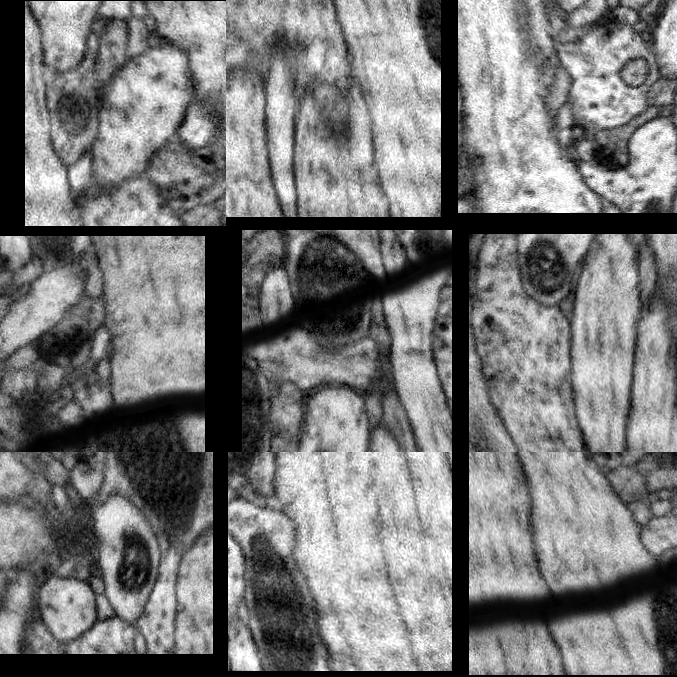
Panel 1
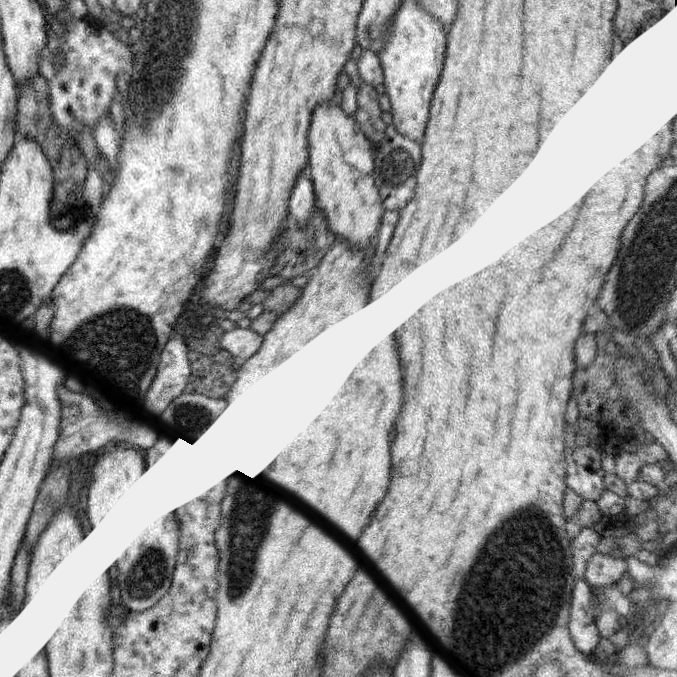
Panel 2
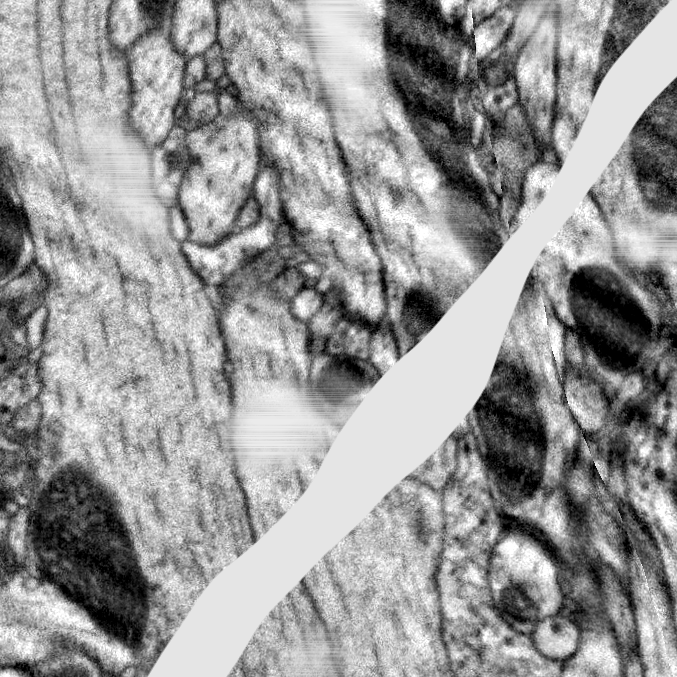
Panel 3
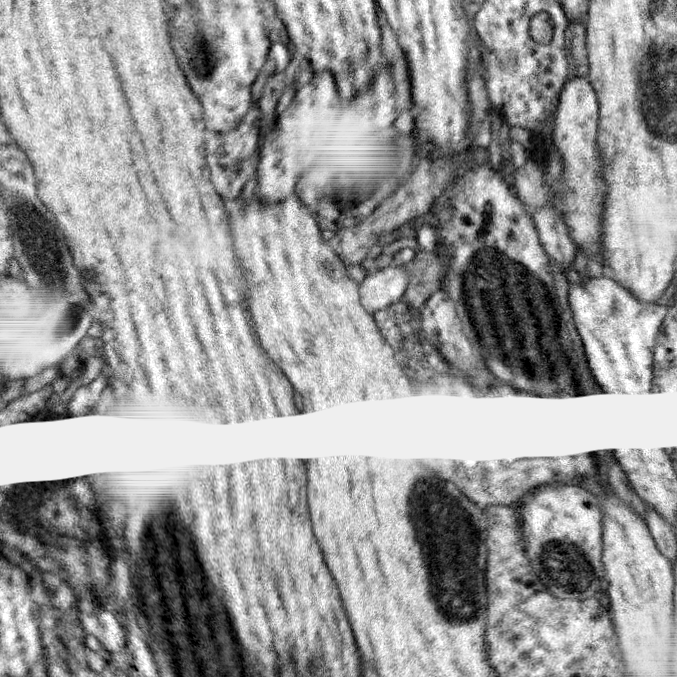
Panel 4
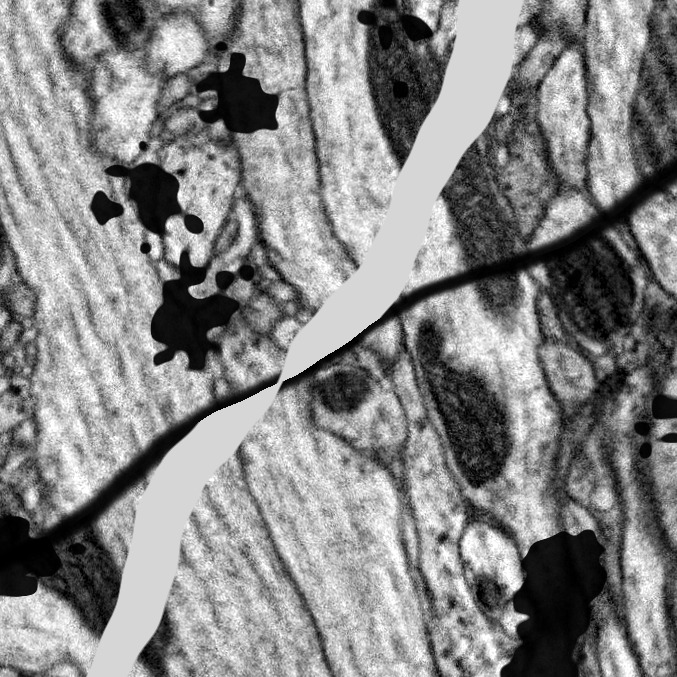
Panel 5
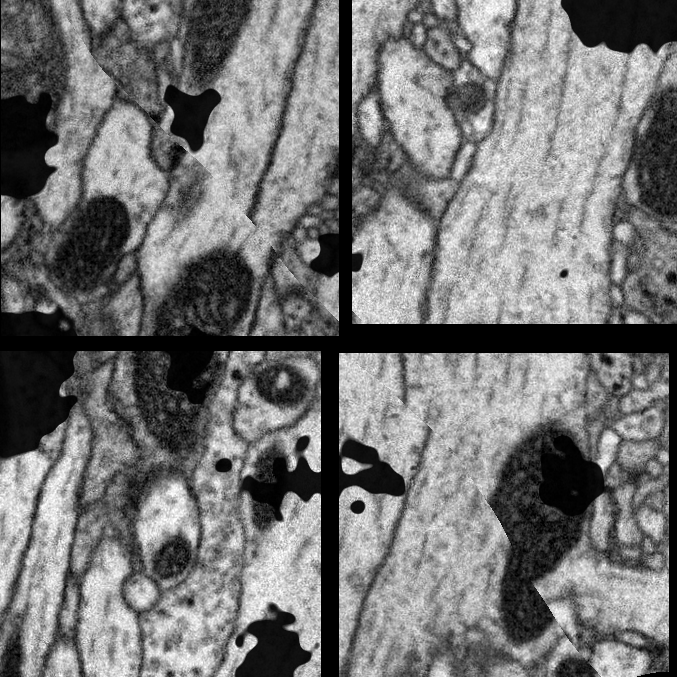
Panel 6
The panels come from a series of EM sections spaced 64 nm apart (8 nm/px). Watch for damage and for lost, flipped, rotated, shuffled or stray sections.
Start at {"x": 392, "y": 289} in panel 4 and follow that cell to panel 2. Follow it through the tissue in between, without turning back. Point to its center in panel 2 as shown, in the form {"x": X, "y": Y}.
{"x": 242, "y": 343}

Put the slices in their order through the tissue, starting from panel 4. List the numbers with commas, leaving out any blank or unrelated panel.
4, 1, 2, 6, 3, 5

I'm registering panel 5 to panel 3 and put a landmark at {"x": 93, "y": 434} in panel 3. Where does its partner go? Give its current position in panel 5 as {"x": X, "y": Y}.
{"x": 90, "y": 466}

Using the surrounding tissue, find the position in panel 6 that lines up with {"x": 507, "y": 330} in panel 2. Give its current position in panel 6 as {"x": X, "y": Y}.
{"x": 549, "y": 225}

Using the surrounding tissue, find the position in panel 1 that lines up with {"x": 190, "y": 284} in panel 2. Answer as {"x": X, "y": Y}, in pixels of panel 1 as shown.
{"x": 472, "y": 204}

